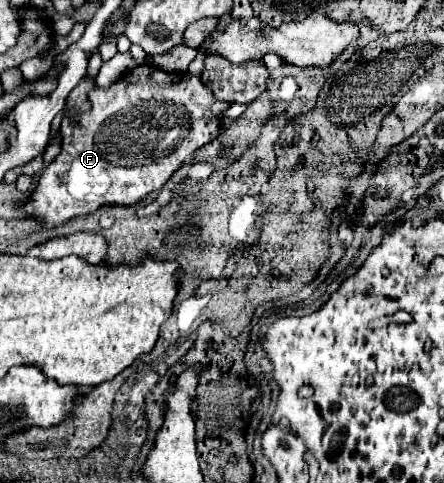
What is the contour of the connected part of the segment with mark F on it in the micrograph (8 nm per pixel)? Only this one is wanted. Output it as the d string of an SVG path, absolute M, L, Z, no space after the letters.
M149 64L123 72L121 78L107 88L95 86L87 94L87 100L91 104L89 112L71 110L63 118L61 154L41 172L33 198L23 206L33 218L49 228L77 216L87 216L105 204L133 206L149 192L159 190L177 168L193 158L195 150L219 136L223 112L231 106L231 102L217 100L213 90L199 76L189 72L173 74Z

